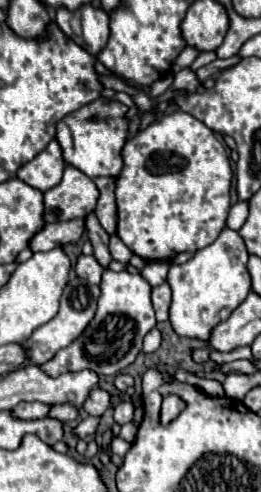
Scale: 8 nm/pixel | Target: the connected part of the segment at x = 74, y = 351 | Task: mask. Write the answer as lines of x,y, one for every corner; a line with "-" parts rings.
104,270
100,282
100,300
94,320
88,324
88,334
80,334
70,346
56,352
56,356
44,364
40,370
52,378
64,372
80,372
92,370
96,374
118,374
118,370
128,368
138,352
142,350
144,336
156,326
154,308
150,302
152,286
140,276
130,272
112,272

